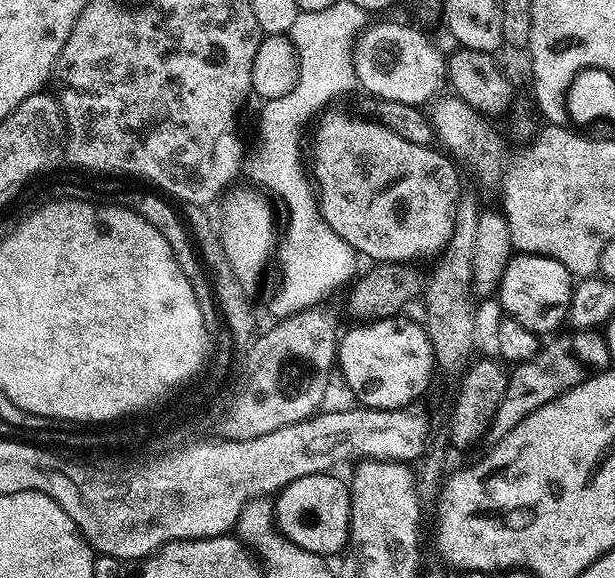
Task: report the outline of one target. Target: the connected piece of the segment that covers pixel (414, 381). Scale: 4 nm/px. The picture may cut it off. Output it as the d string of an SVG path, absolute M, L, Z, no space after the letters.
M408 315L387 317L381 321L355 324L348 334L338 341L338 373L344 376L348 389L366 409L407 409L428 389L432 372L438 369L431 339L425 326L418 320L411 321Z

